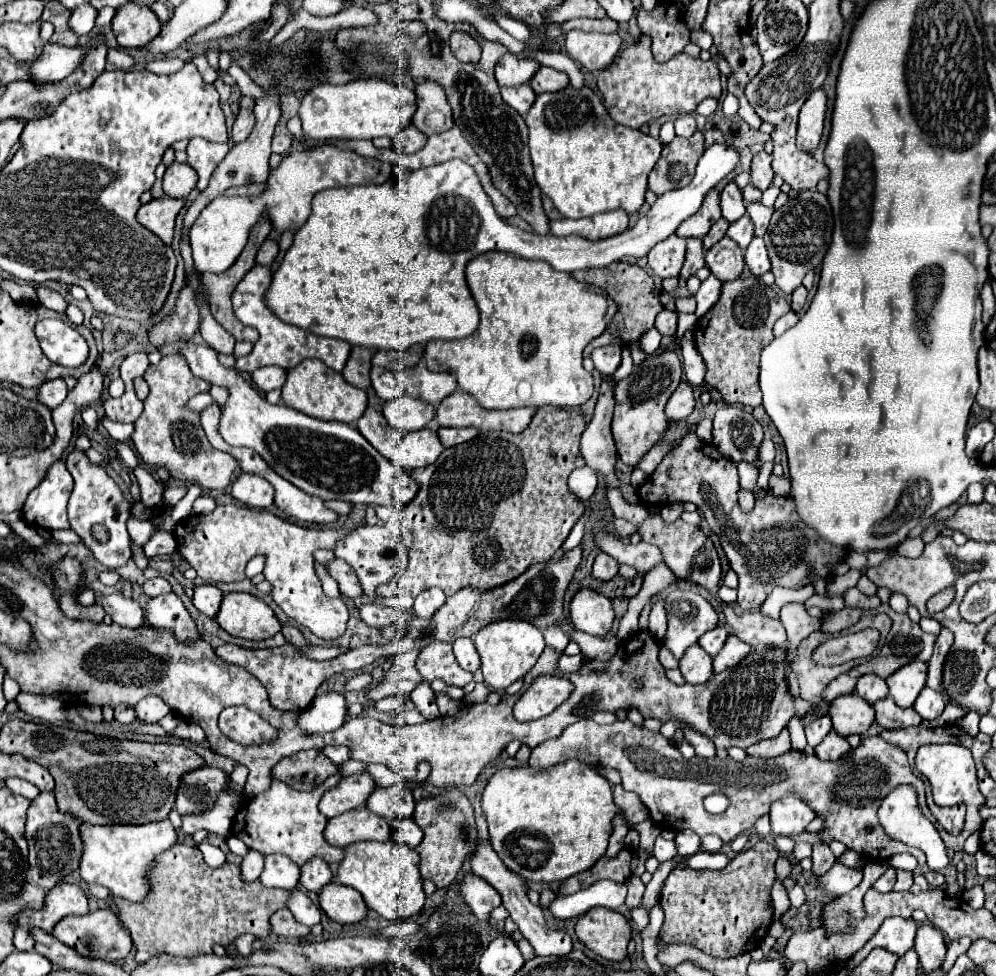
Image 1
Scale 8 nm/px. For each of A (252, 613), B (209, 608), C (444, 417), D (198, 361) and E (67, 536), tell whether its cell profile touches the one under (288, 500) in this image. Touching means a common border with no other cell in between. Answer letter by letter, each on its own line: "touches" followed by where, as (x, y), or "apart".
A: apart
B: apart
C: apart
D: touches (295, 485)
E: apart

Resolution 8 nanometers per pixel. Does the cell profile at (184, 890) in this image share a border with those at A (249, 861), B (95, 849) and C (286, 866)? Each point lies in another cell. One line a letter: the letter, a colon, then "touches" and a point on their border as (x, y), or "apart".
A: touches (243, 879)
B: touches (145, 878)
C: touches (273, 887)

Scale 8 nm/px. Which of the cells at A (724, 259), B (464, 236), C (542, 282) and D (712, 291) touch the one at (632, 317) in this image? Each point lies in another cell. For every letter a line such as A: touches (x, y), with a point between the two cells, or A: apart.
A: apart
B: touches (598, 266)
C: touches (595, 337)
D: apart

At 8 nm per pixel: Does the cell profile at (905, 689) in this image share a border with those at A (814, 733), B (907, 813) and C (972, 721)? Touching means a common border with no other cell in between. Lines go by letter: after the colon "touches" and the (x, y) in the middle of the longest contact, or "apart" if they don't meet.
A: apart
B: apart
C: apart

